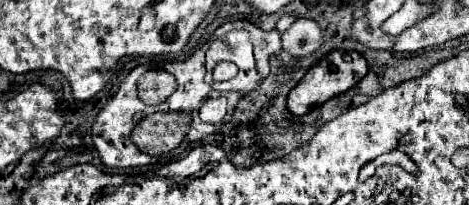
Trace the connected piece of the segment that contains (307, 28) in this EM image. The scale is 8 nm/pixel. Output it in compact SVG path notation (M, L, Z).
M297 19L283 35L283 49L293 57L305 57L315 53L323 45L321 29L311 19Z

